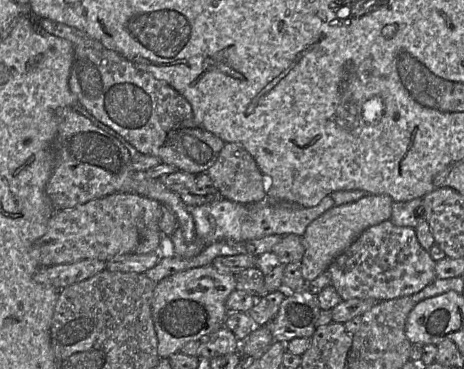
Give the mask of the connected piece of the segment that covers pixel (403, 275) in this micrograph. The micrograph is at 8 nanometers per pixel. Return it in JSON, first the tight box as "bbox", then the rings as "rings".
{"bbox":[329,220,436,302],"rings":[[[390,220],[364,230],[357,239],[329,265],[331,285],[342,300],[373,298],[379,302],[415,294],[436,279],[436,262],[419,243],[414,228],[394,225]]]}

